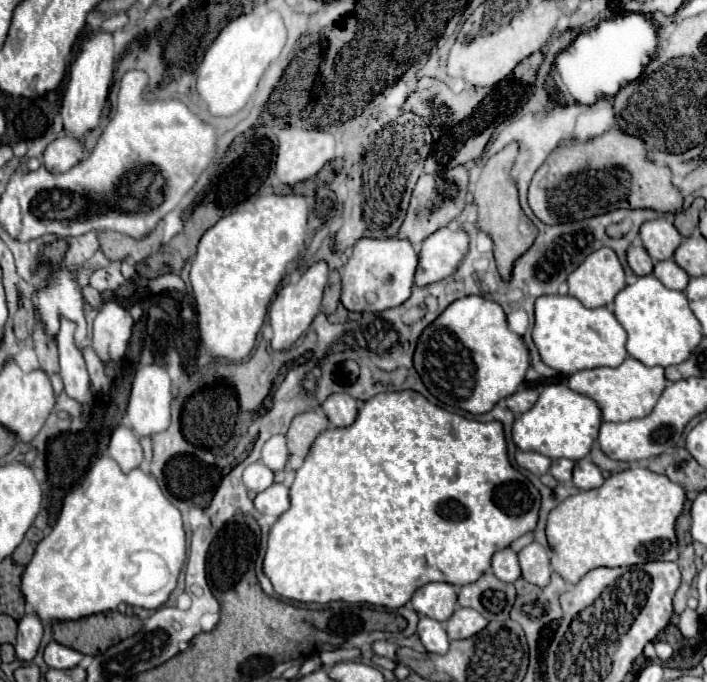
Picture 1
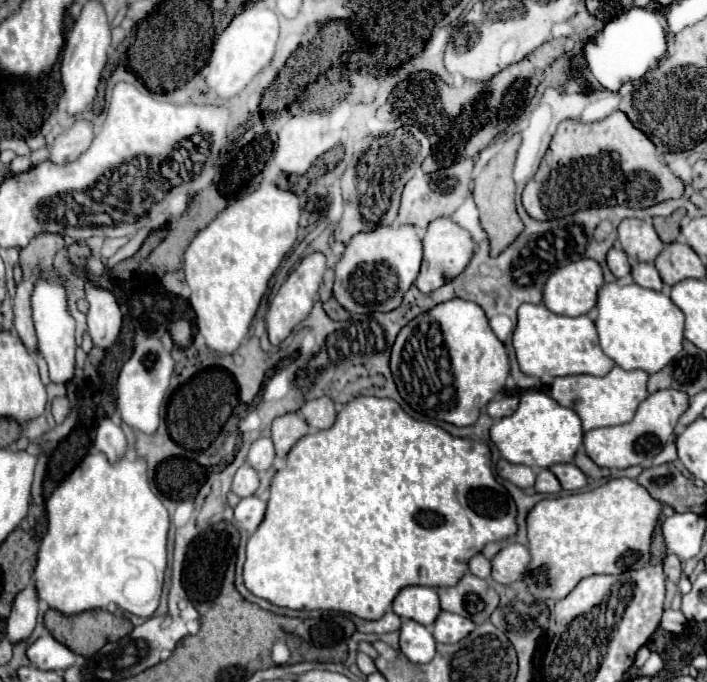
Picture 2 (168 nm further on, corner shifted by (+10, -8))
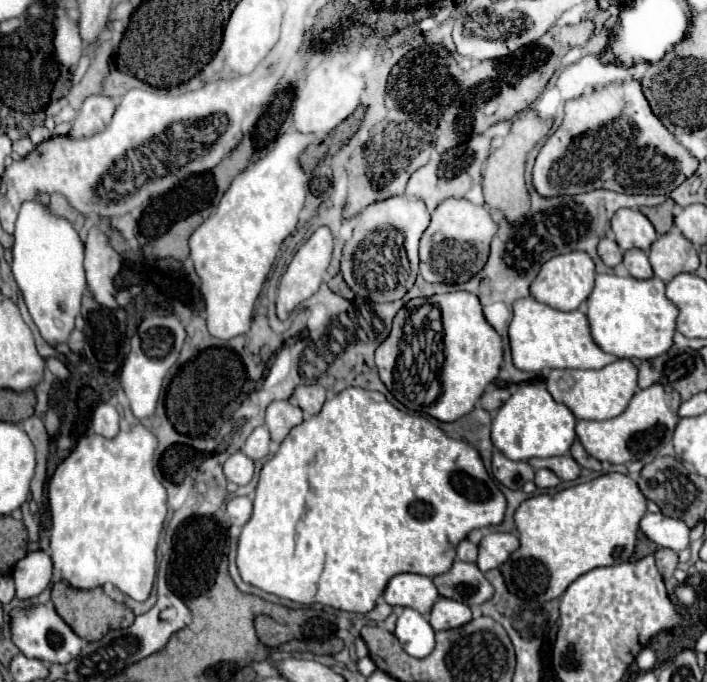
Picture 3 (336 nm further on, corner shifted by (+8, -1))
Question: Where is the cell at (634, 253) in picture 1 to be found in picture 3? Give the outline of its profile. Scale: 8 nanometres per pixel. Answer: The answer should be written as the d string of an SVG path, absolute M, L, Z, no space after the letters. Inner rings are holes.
M602 238L602 242L598 244L598 256L602 258L602 262L610 268L614 268L616 264L622 262L622 250L618 248L618 244L612 238Z

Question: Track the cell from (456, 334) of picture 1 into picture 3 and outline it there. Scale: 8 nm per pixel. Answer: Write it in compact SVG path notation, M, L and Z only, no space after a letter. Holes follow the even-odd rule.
M470 292L434 294L418 302L416 300L408 302L394 316L392 332L388 334L386 342L382 342L376 348L378 374L384 386L392 392L392 396L408 410L424 412L440 422L454 422L464 414L472 412L484 388L498 376L500 364L502 364L502 338L486 322L478 296Z

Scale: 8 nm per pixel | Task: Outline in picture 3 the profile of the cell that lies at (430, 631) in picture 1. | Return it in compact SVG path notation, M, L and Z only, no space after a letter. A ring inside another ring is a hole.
M404 608L398 616L394 636L400 640L404 652L414 658L424 658L434 650L434 630L428 618L412 608Z

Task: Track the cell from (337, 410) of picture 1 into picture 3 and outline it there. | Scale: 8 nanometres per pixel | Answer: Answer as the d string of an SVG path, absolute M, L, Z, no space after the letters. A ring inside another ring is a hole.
M318 384L296 386L294 400L296 400L296 404L302 408L302 412L306 416L314 416L314 414L320 412L322 404L326 402L326 390L322 386L318 386Z

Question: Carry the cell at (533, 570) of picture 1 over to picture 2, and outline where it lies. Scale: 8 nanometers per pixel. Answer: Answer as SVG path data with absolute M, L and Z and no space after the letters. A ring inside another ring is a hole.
M510 543L492 559L492 579L504 585L510 585L524 577L526 567L530 565L528 547Z

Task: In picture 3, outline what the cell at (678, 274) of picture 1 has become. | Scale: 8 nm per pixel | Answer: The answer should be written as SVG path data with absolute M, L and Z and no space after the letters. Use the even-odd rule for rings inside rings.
M638 248L626 250L622 264L630 272L630 276L634 276L634 278L652 278L654 276L648 256L642 250L638 250Z

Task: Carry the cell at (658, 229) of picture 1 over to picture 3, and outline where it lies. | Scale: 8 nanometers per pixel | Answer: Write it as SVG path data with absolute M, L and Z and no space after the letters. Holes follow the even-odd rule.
M622 208L614 214L610 224L612 224L612 232L616 234L616 242L622 250L640 248L640 250L648 252L650 244L656 240L654 226L638 210Z

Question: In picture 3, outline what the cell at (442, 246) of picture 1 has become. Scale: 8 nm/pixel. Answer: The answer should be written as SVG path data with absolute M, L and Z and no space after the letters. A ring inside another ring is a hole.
M448 198L434 212L432 222L420 240L420 274L426 282L462 284L478 274L490 254L490 240L498 230L486 204L472 204L466 198Z

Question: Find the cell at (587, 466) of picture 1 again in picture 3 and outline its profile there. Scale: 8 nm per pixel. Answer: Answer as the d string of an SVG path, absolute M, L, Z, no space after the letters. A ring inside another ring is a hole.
M564 454L564 456L556 456L556 458L530 458L528 460L530 466L534 466L536 470L538 468L548 468L552 470L560 480L564 482L570 482L570 480L576 480L578 474L580 474L580 466L574 462L574 458L570 454Z

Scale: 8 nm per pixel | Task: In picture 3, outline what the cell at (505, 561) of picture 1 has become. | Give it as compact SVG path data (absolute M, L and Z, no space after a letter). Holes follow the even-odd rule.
M462 540L462 542L456 546L456 556L458 556L462 562L474 562L476 556L478 556L478 548L476 548L476 544L472 544L470 540Z

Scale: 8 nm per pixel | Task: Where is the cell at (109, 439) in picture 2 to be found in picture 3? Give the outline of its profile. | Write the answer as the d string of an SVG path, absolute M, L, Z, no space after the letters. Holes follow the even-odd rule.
M102 402L92 412L92 430L100 436L114 438L118 432L118 420L120 420L120 416L118 416L116 408L108 402Z

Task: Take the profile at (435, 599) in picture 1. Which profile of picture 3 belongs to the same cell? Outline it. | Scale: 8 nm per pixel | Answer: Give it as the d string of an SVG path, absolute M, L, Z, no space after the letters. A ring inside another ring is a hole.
M410 572L392 576L384 590L384 600L390 606L408 606L420 614L428 614L438 598L440 594L434 590L432 578Z

